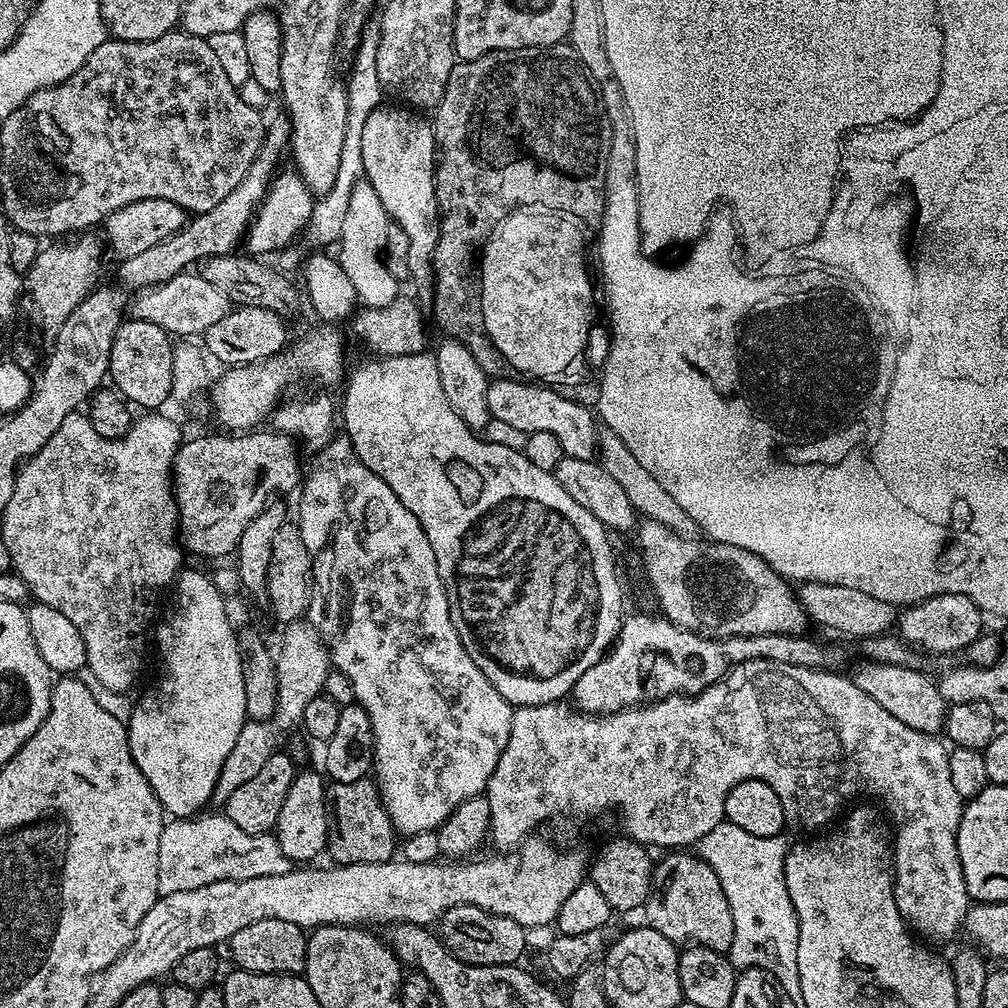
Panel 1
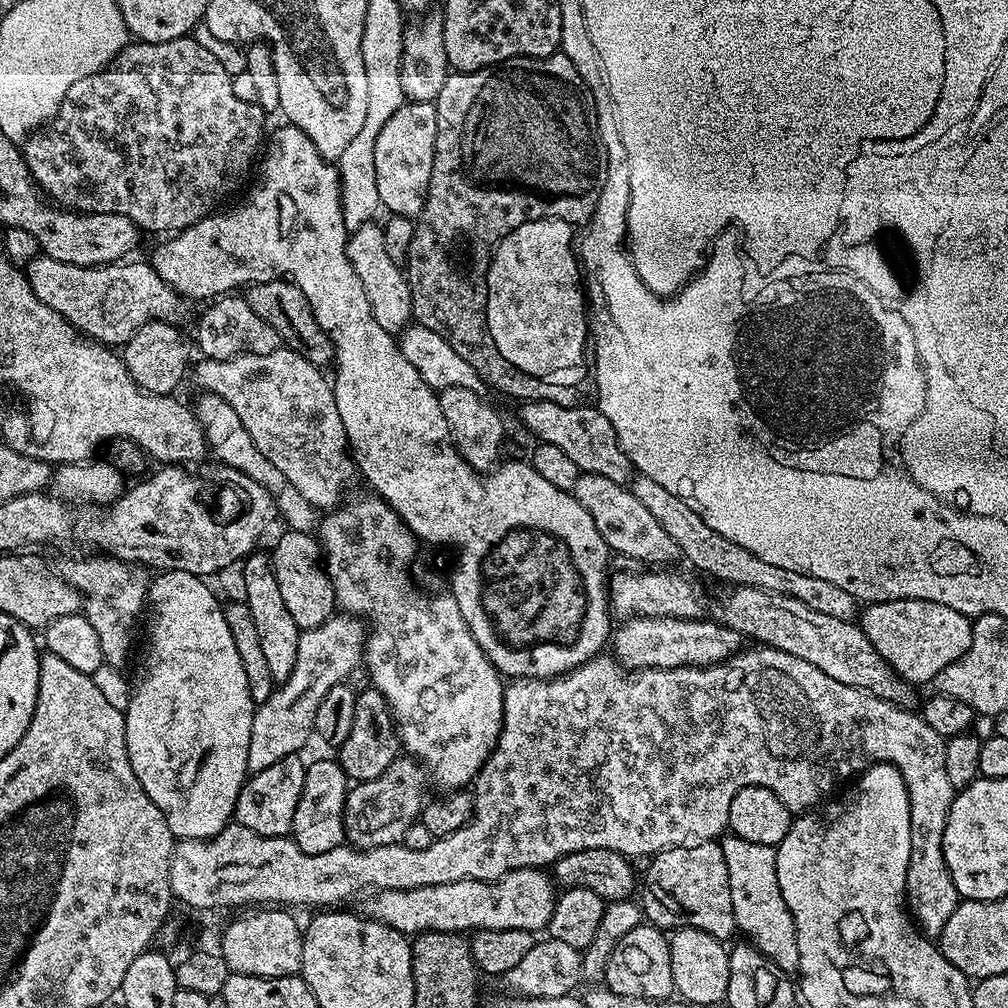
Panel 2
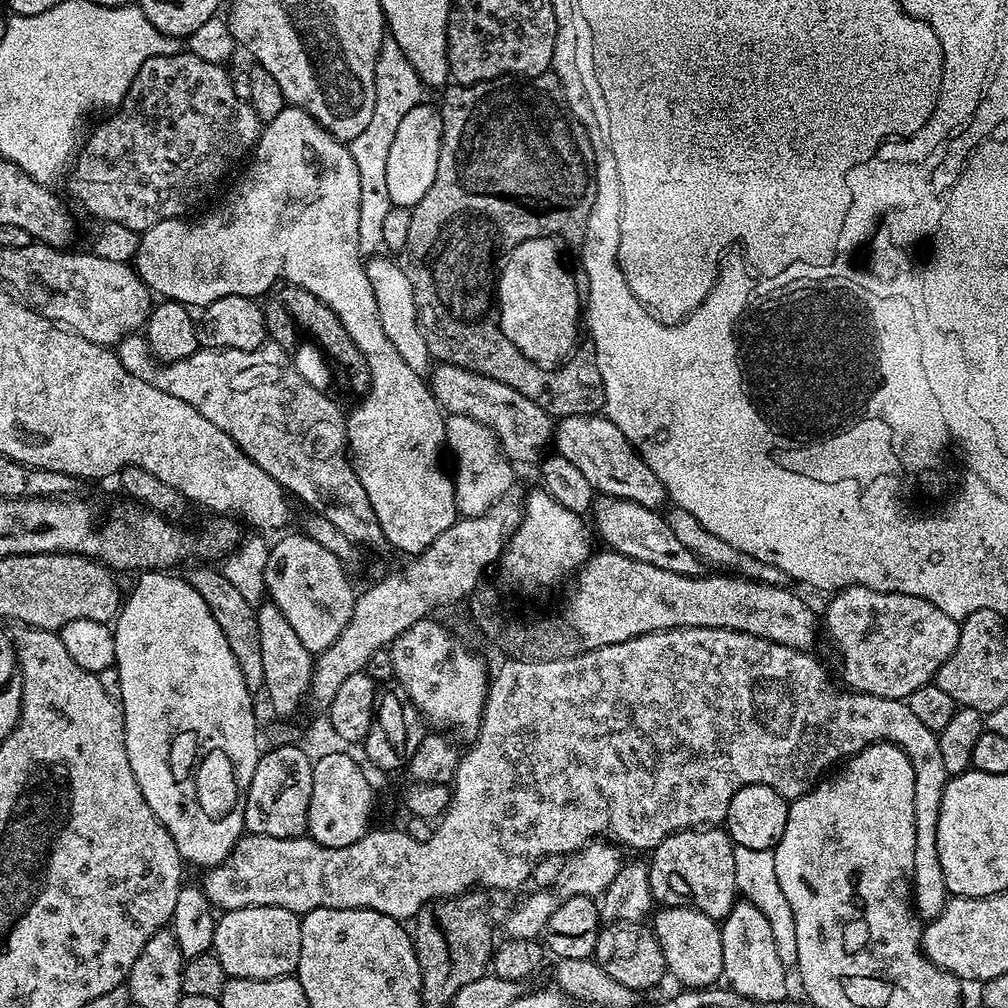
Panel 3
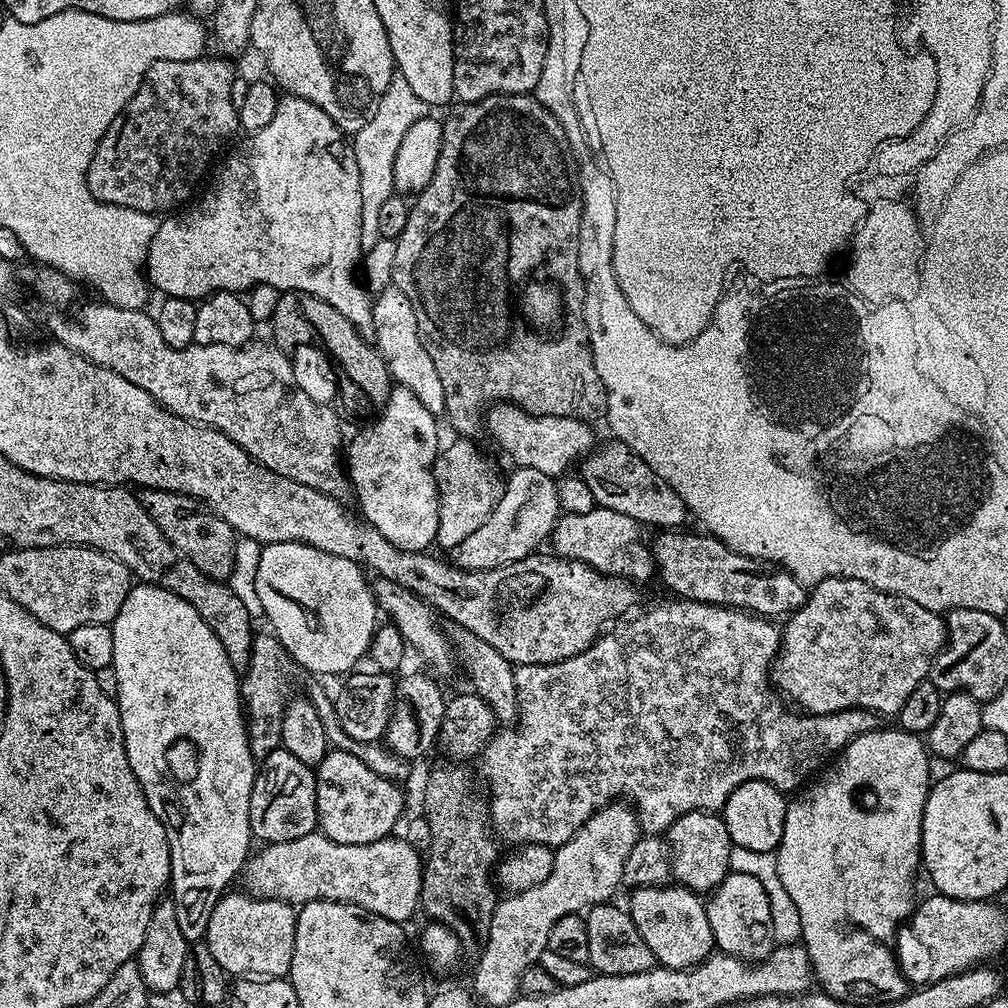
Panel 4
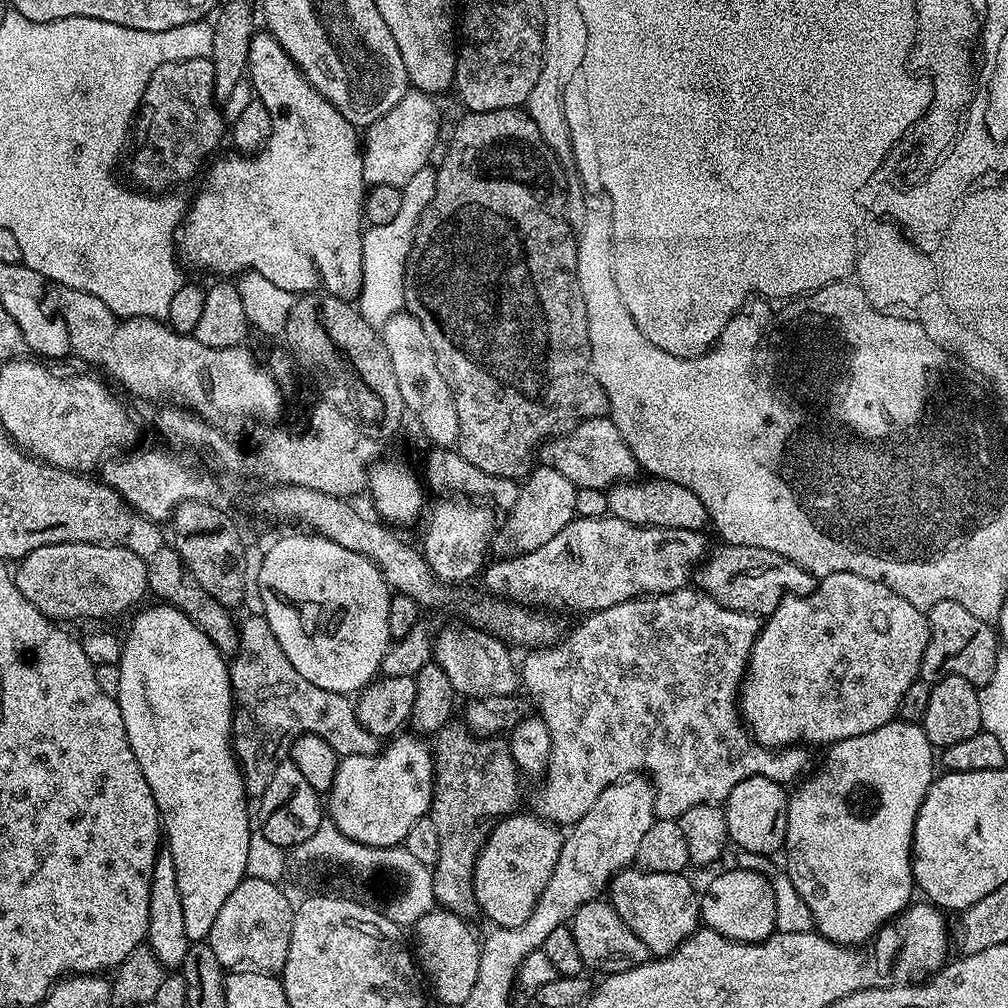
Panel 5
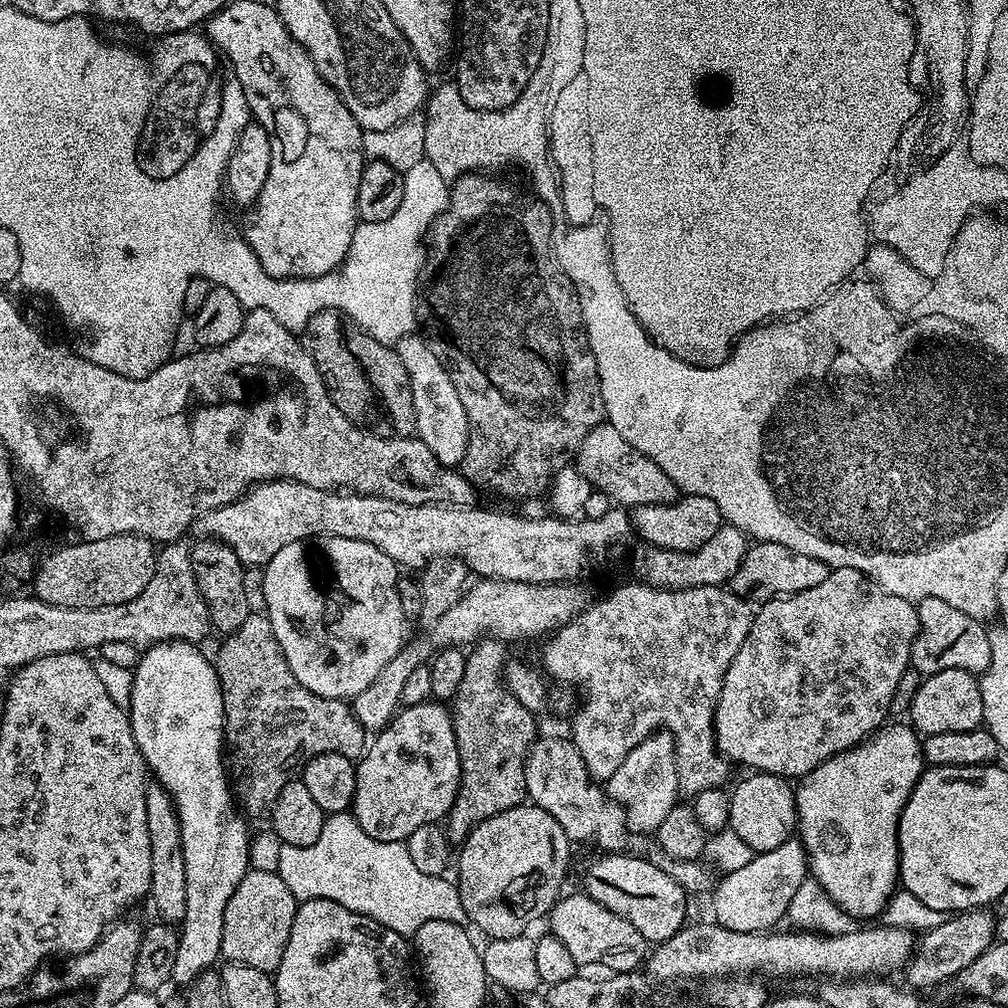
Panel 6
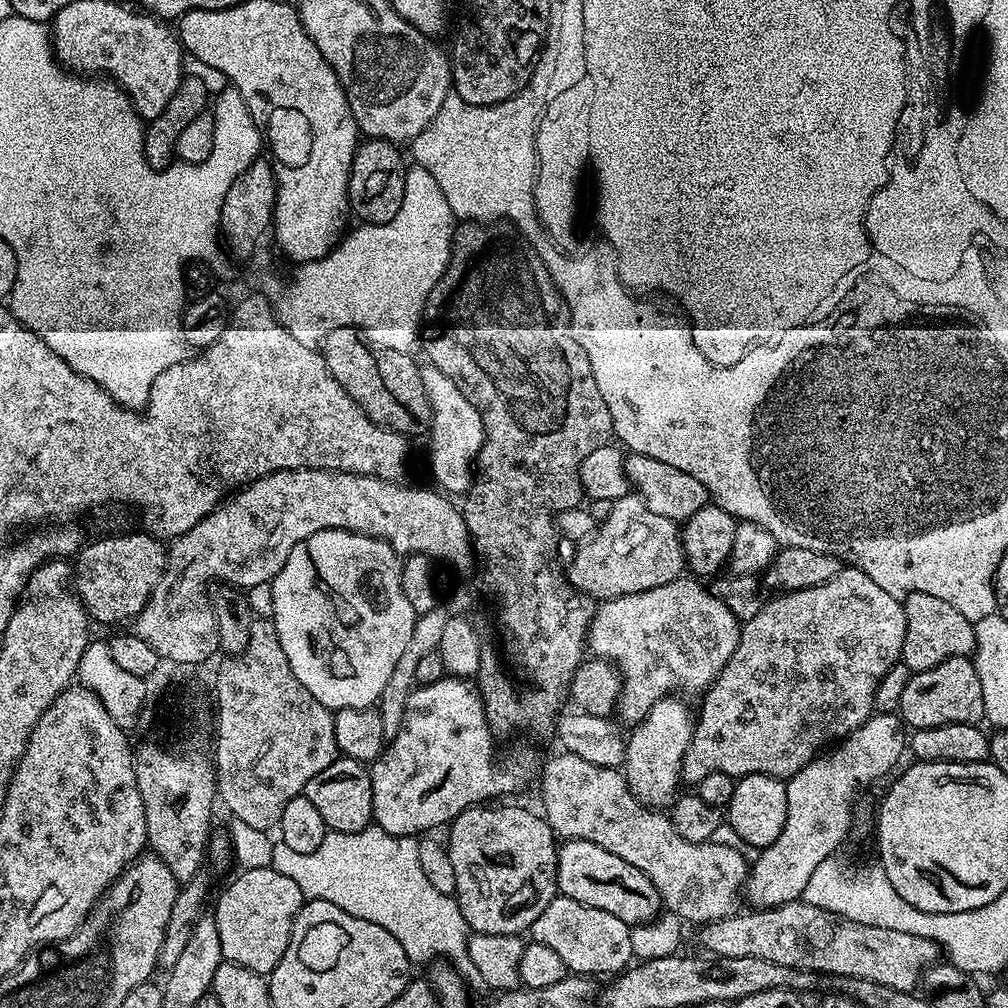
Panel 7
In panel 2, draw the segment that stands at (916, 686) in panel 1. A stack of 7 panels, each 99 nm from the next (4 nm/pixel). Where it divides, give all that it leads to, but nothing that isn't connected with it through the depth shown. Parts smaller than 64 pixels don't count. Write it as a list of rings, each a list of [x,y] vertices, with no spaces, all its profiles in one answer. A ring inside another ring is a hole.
[[[745,584],[733,587],[731,591],[720,608],[719,623],[742,637],[753,636],[756,639],[753,641],[761,645],[794,654],[794,658],[802,658],[802,662],[818,666],[818,670],[822,670],[822,674],[830,674],[834,682],[866,690],[886,702],[900,705],[901,708],[913,707],[917,689],[901,678],[885,662],[882,654],[878,654],[878,650],[874,650],[859,623],[842,618],[829,618],[818,610],[810,610],[806,602],[790,598],[790,594],[778,594]]]

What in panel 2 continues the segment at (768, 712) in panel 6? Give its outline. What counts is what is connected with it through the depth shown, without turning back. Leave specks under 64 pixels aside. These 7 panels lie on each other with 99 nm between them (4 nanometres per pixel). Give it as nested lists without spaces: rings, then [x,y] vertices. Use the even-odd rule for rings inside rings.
[[[891,600],[890,602],[878,602],[868,604],[859,613],[858,623],[860,629],[868,641],[882,654],[882,658],[904,680],[913,686],[921,686],[927,682],[935,681],[936,675],[950,662],[962,658],[966,650],[970,650],[970,638],[972,637],[972,620],[964,616],[958,610],[952,610],[950,606],[942,606],[942,602],[930,602],[929,600]]]

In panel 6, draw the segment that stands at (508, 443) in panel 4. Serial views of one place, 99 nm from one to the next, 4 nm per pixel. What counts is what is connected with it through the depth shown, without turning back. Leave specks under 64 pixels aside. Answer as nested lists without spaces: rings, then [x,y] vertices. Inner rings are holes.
[[[607,422],[596,424],[584,436],[584,440],[574,458],[575,467],[591,482],[593,489],[606,493],[613,503],[633,508],[646,505],[671,504],[679,495],[676,483],[667,477],[656,462],[647,458],[631,444],[622,434]]]

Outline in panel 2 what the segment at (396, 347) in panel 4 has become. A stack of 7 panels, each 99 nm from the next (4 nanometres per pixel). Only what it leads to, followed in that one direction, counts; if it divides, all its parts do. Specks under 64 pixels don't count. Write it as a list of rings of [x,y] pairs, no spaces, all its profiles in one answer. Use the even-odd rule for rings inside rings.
[[[379,223],[363,224],[348,237],[348,257],[350,266],[354,266],[354,274],[358,274],[358,282],[362,282],[362,290],[366,290],[366,302],[370,302],[370,310],[374,310],[374,322],[382,326],[382,330],[396,334],[408,327],[413,319],[412,291],[408,285],[405,269],[395,264],[386,254],[386,238],[383,227]]]

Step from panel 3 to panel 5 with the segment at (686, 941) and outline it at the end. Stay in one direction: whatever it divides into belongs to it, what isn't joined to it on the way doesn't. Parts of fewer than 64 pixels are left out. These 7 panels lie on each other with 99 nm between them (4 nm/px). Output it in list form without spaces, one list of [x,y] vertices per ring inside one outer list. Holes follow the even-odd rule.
[[[629,866],[613,876],[612,883],[606,889],[607,899],[618,918],[622,918],[622,922],[626,922],[626,926],[630,926],[630,930],[634,930],[634,934],[638,934],[642,942],[646,942],[653,957],[670,955],[701,923],[698,892],[697,889],[692,889],[692,884],[686,877],[679,872],[645,872],[639,866]]]

